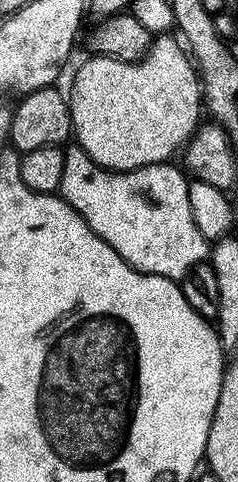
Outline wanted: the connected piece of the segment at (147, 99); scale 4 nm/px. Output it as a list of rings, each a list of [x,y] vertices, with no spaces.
[[[162,34],[156,35],[151,41],[151,47],[147,49],[143,59],[130,64],[129,62],[121,62],[115,60],[112,56],[101,56],[98,54],[90,57],[92,60],[87,60],[75,72],[75,81],[71,84],[71,92],[69,91],[69,103],[71,106],[71,131],[73,140],[78,147],[85,150],[85,154],[89,154],[89,158],[94,164],[101,168],[108,168],[111,172],[128,172],[134,168],[141,166],[149,166],[150,164],[162,164],[172,159],[171,155],[178,153],[180,149],[190,140],[196,128],[201,123],[199,117],[199,108],[201,112],[201,85],[199,82],[199,73],[193,63],[192,57],[185,51],[184,45],[180,43],[174,35]]]

